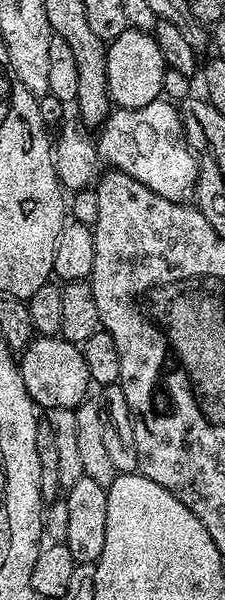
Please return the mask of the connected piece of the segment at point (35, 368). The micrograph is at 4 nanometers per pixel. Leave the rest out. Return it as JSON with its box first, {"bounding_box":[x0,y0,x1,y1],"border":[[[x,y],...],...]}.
{"bounding_box":[18,335,93,409],"border":[[[36,335],[18,357],[19,373],[25,382],[25,390],[29,390],[32,402],[40,409],[78,408],[88,399],[87,387],[93,381],[85,366],[82,347],[64,340],[62,335]]]}

